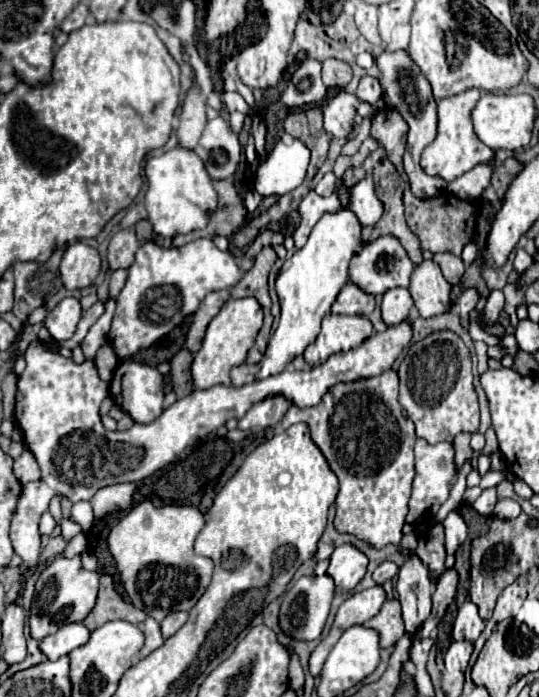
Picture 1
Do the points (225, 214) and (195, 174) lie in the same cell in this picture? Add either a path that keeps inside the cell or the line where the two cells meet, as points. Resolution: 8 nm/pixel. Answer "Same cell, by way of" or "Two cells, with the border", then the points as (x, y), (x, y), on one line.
Two cells, with the border (169, 241), (177, 235), (203, 230), (208, 225), (209, 213), (216, 211), (218, 205), (218, 193), (214, 188), (213, 181)

